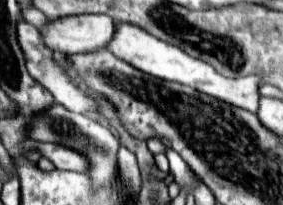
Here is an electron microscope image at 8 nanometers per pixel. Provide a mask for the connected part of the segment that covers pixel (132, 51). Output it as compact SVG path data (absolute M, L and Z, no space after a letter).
M119 24L119 30L115 32L115 38L111 40L109 50L117 58L121 58L127 64L131 64L133 68L143 70L145 74L151 74L151 76L161 78L161 80L169 80L169 82L179 82L179 84L191 86L197 92L203 92L203 94L207 94L211 98L217 98L221 102L237 106L237 108L245 108L245 110L249 110L253 114L257 114L257 110L259 110L261 78L257 74L255 76L243 76L243 78L225 78L219 72L215 72L215 68L211 68L207 62L185 54L177 46L155 38L153 34L149 34L147 30L143 30L139 26Z

